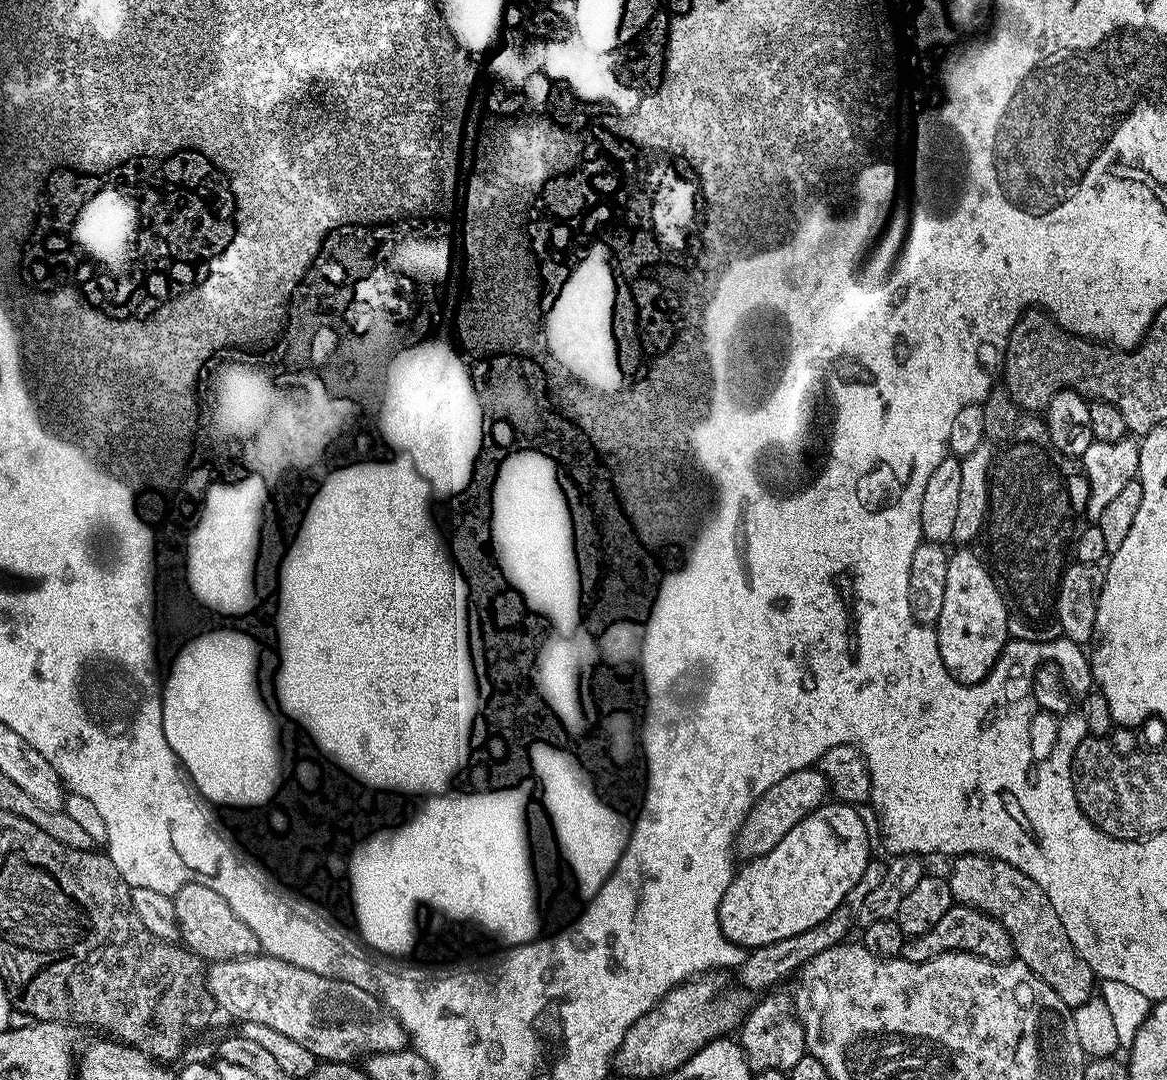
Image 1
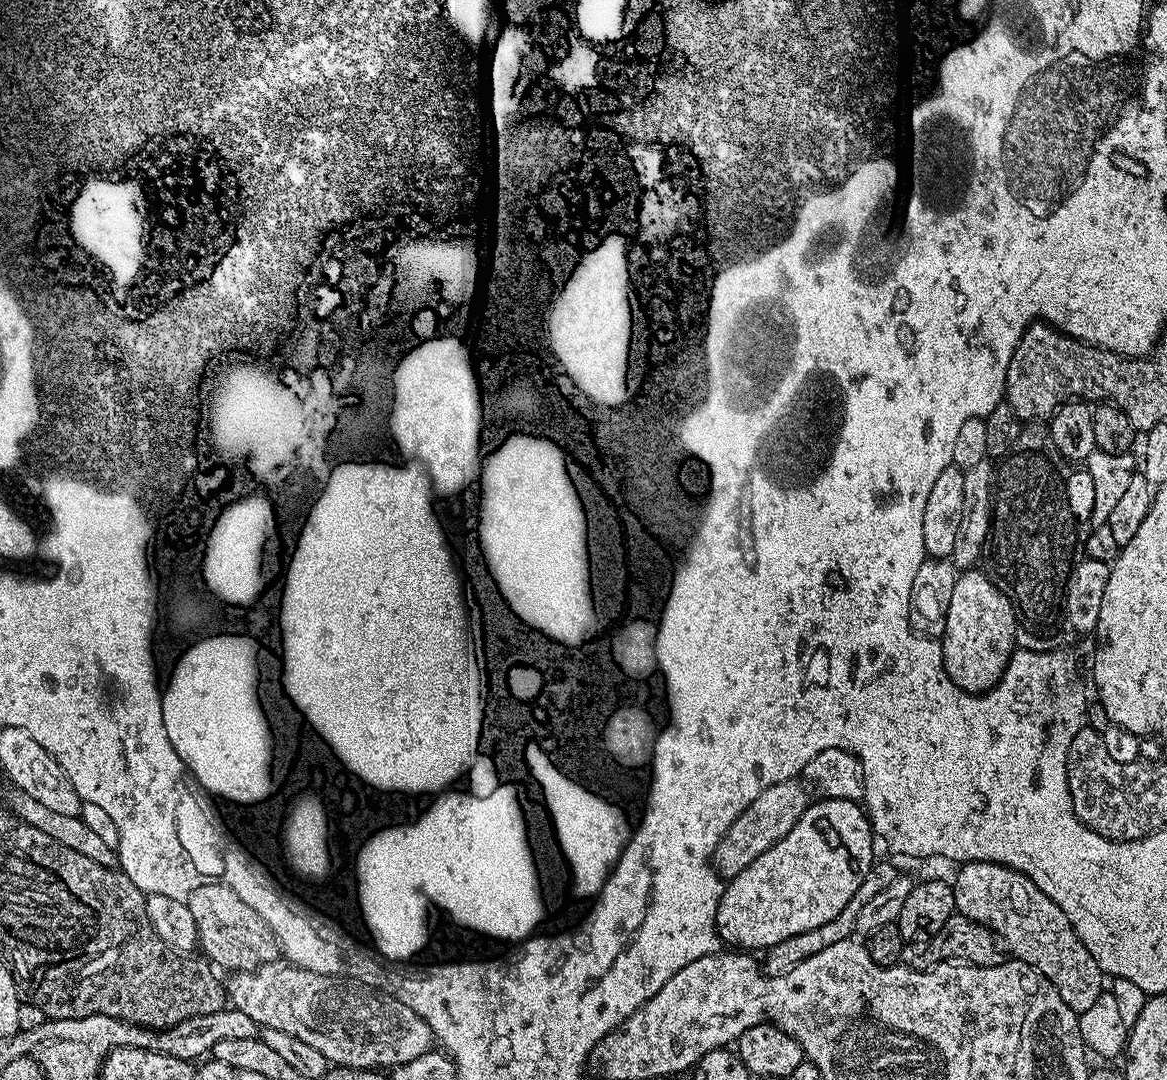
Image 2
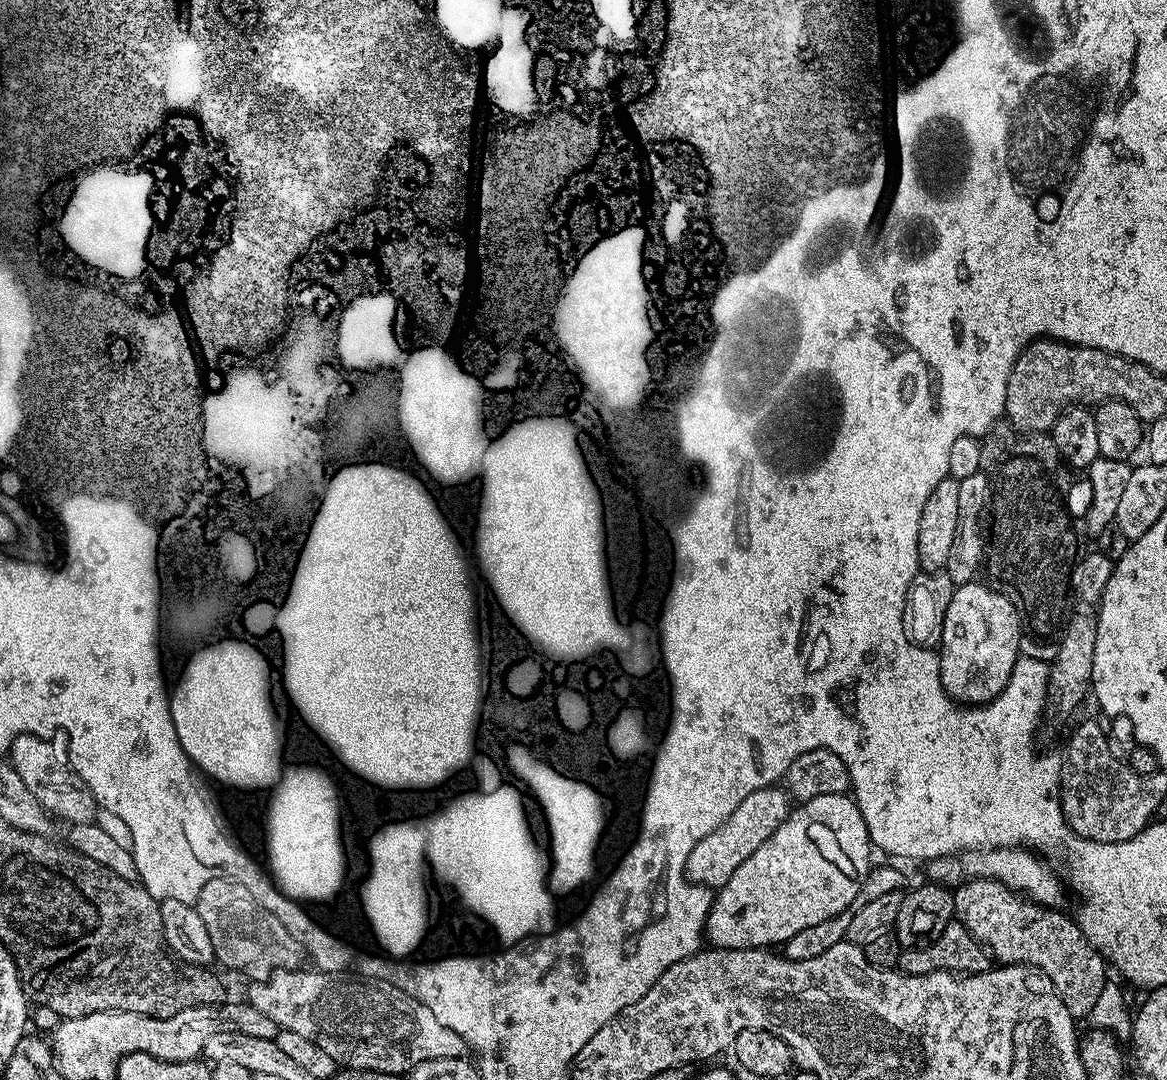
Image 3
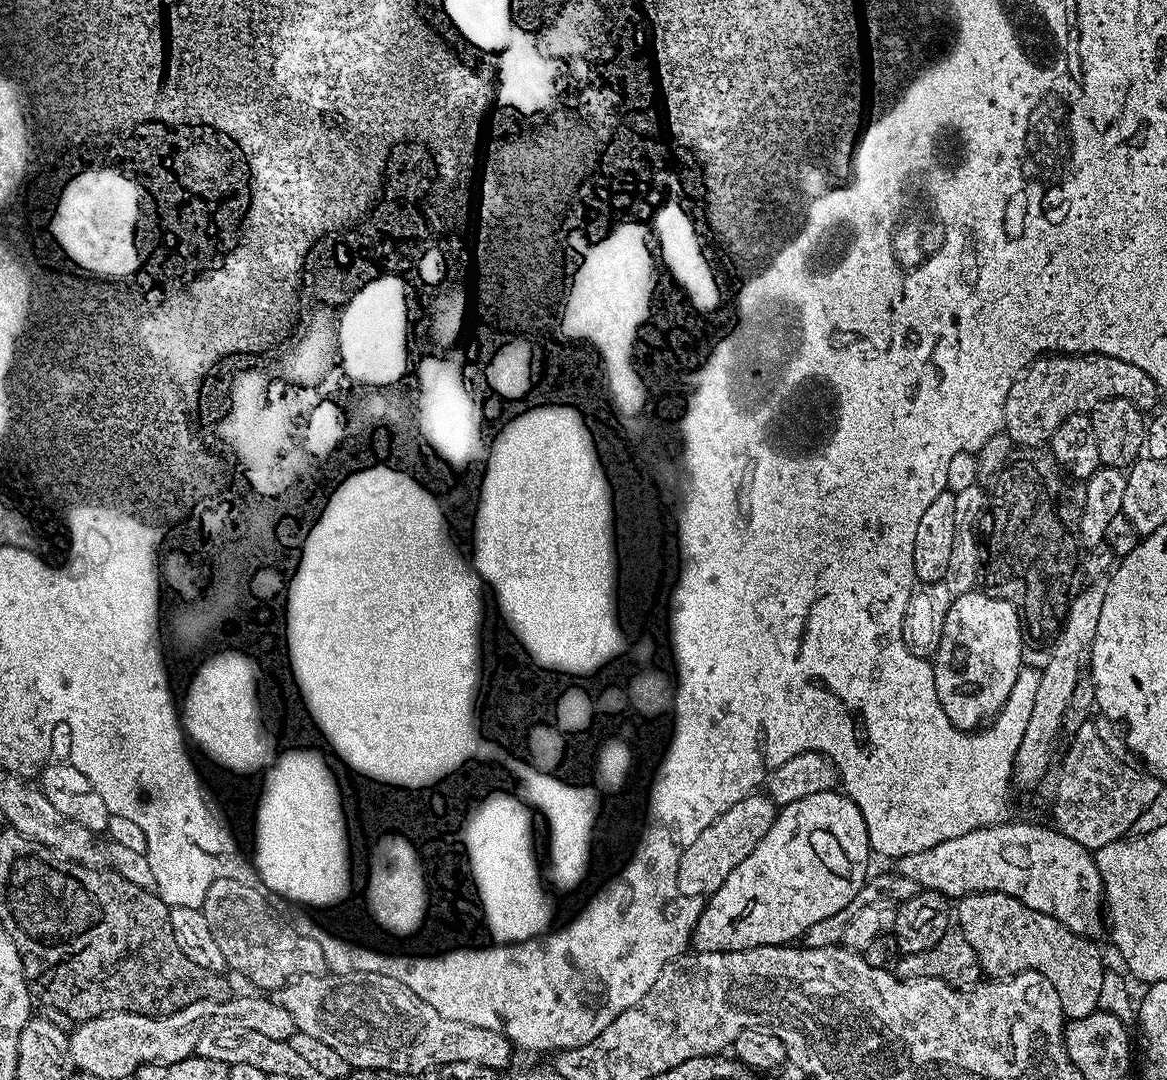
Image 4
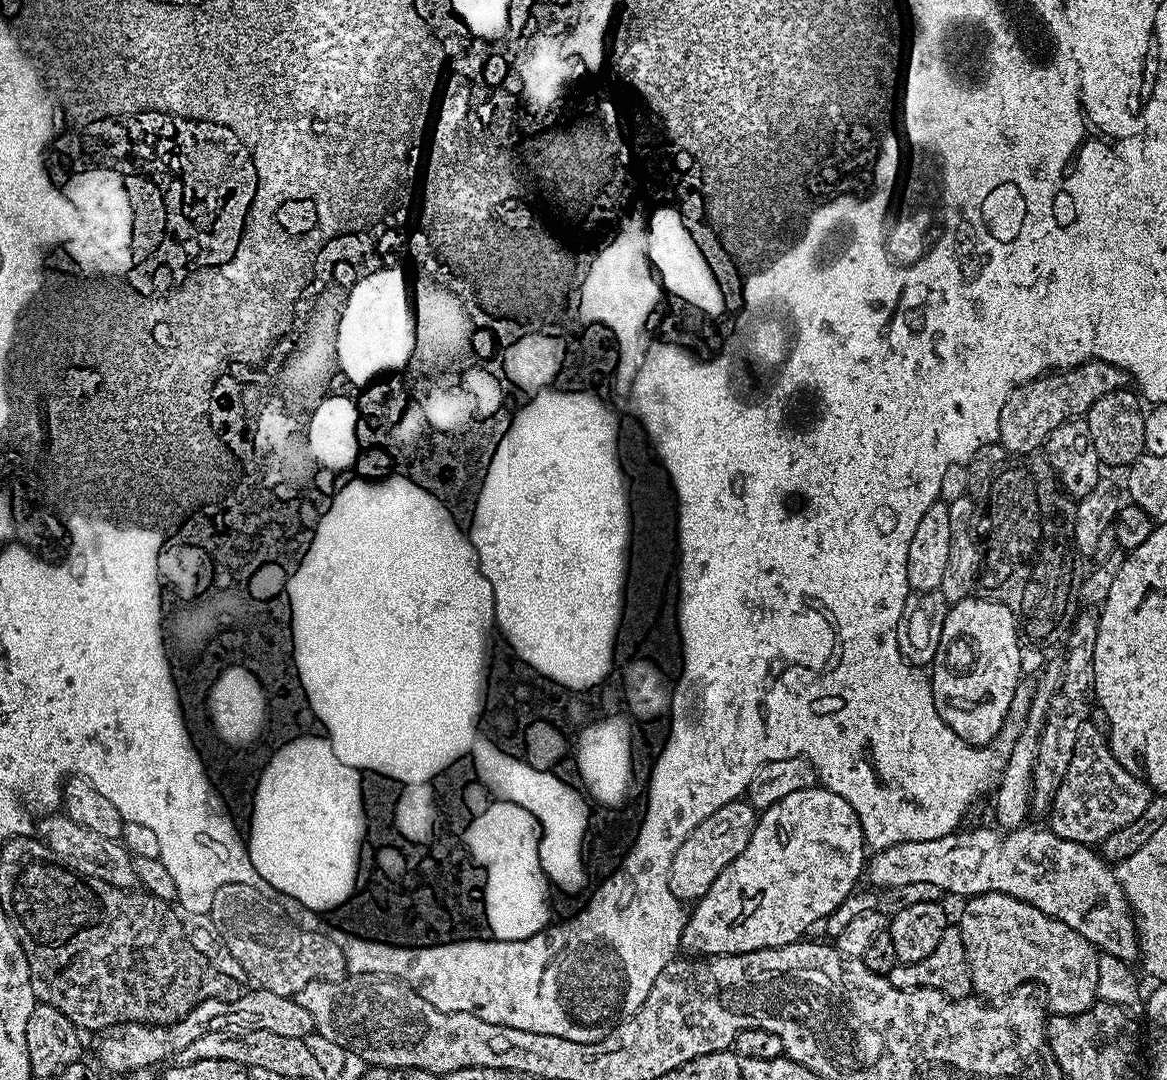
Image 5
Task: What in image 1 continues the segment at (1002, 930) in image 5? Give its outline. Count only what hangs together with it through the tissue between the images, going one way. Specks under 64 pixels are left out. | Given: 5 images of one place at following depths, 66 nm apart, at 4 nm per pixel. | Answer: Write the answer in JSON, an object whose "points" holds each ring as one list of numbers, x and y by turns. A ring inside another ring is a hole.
{"points":[[964,855,951,864,948,881,955,903,976,908,999,920,1012,938,1015,957,1042,977,1068,1008,1082,1008,1093,998,1092,968,1074,950,1049,896,1032,878,1005,860,991,856]]}

